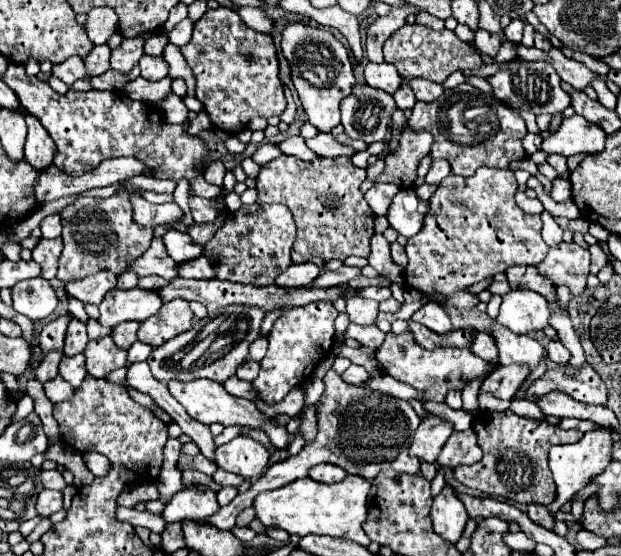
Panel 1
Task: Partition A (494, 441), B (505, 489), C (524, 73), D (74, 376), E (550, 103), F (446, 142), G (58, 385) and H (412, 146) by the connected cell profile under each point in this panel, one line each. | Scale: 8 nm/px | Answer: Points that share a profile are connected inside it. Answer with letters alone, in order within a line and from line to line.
A B
C E
D
F
G
H

